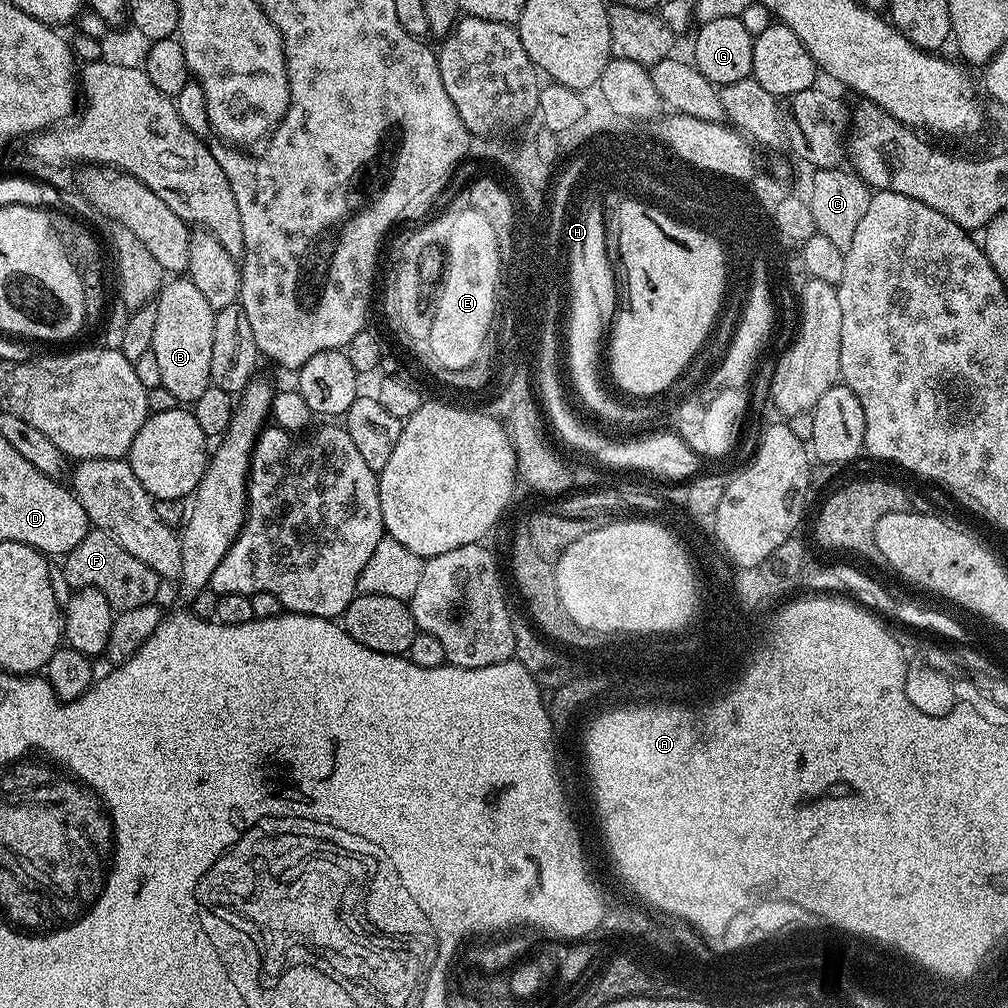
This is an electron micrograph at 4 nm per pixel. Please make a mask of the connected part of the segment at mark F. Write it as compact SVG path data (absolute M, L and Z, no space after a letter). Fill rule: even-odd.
M90 530L74 550L63 557L62 569L66 582L72 590L78 588L93 588L102 590L111 602L113 609L125 612L134 610L143 604L153 603L157 599L156 591L162 587L160 576L146 566L146 562L138 562L130 550L126 550L108 532Z

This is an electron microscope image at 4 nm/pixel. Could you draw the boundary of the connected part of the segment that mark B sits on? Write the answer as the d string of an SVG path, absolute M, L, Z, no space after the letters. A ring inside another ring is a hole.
M172 278L161 284L154 305L157 322L151 352L154 358L158 358L162 373L160 387L170 390L181 405L195 405L212 382L210 353L214 346L214 318L217 311L189 278Z

